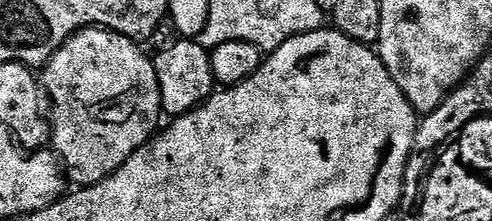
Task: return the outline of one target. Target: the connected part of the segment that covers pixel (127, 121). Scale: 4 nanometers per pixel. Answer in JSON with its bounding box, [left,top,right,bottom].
[42,29,161,186]

